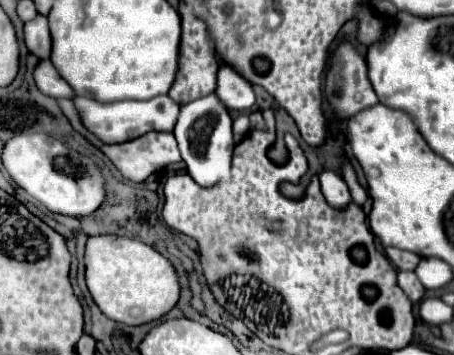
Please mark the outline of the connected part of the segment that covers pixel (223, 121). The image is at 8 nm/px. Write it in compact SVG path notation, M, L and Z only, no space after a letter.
M217 93L205 95L181 107L179 119L175 123L175 139L179 139L179 149L183 161L187 163L189 175L203 187L215 185L229 175L231 153L233 153L233 133L231 133L231 115Z

